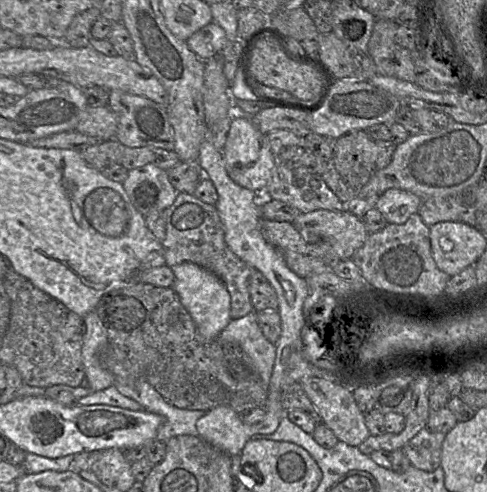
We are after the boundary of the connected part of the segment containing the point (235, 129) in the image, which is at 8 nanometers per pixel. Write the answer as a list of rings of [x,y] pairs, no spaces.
[[[251,116],[232,118],[222,154],[226,171],[236,184],[255,193],[264,194],[277,166],[278,158],[273,155],[266,135],[252,124]]]

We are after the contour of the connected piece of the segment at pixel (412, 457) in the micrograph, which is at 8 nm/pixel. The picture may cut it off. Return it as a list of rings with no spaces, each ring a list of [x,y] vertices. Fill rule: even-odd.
[[[424,428],[409,440],[402,450],[413,467],[432,472],[440,466],[441,447],[445,435]]]

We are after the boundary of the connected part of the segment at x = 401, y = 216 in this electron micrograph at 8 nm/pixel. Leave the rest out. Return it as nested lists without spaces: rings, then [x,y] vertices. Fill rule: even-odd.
[[[396,188],[387,189],[374,199],[377,208],[389,224],[403,224],[416,213],[422,203],[417,195]]]

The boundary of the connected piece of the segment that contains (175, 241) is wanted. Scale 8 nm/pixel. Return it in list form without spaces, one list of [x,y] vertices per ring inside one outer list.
[[[179,193],[175,202],[162,213],[166,221],[166,237],[162,241],[165,264],[174,267],[189,262],[215,274],[230,294],[232,320],[253,312],[249,284],[255,269],[239,259],[225,243],[224,227],[215,205],[206,204],[193,194]]]

